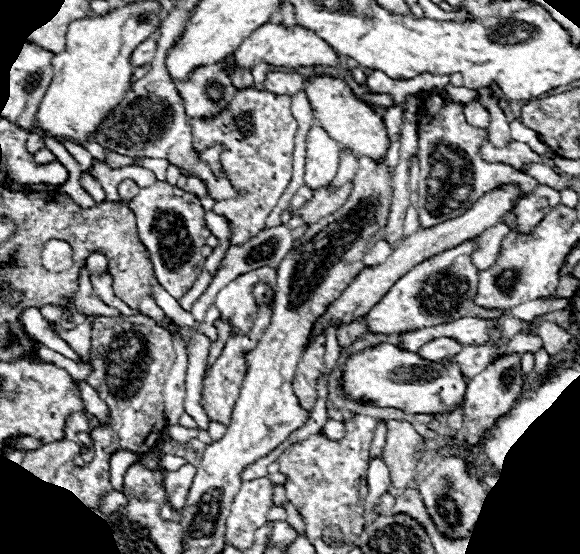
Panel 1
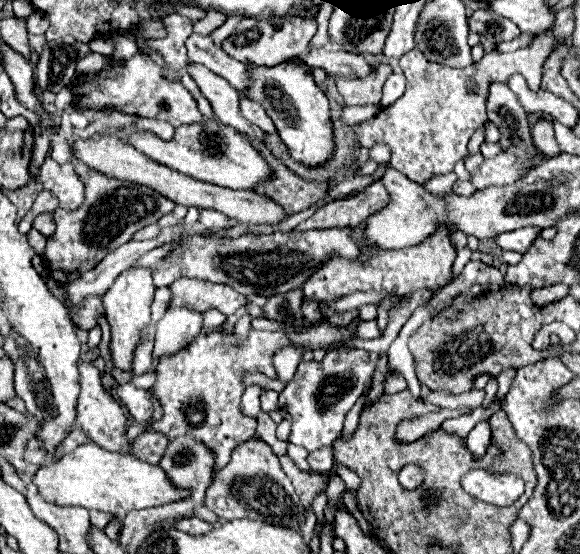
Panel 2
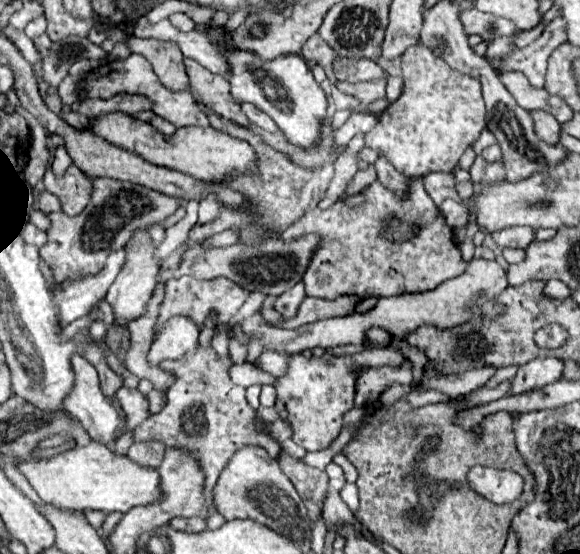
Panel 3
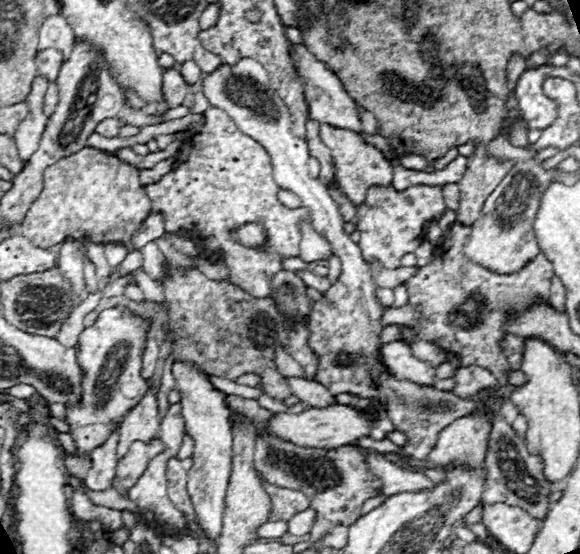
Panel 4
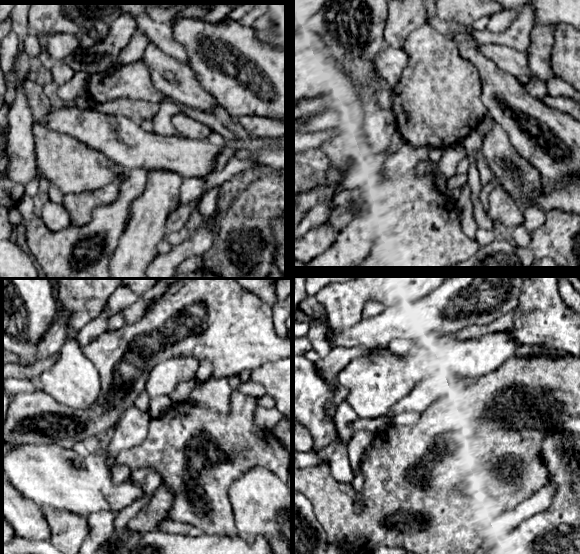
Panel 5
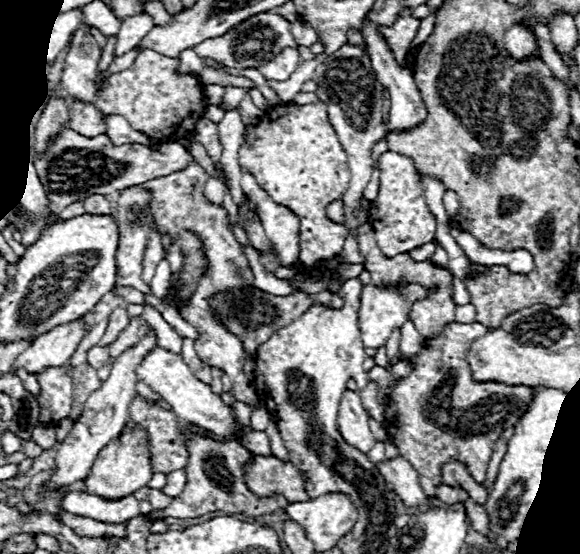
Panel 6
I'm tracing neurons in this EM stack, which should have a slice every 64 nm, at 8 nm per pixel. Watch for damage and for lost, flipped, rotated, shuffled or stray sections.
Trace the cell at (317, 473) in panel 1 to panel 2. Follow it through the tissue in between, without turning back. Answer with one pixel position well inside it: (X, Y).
(429, 129)

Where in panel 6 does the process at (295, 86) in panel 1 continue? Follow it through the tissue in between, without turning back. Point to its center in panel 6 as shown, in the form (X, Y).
(403, 477)

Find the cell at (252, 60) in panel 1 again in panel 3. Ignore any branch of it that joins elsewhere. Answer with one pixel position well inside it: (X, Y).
(96, 414)

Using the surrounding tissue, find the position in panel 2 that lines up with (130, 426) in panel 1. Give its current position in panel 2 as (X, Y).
(505, 315)

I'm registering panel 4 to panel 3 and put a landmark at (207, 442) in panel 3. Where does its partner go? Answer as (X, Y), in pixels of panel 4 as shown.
(474, 298)

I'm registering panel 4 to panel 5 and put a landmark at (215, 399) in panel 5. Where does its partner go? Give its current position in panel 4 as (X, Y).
(425, 314)

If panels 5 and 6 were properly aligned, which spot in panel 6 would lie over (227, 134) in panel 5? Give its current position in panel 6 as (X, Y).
(128, 300)

